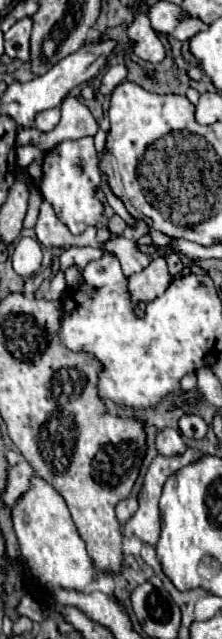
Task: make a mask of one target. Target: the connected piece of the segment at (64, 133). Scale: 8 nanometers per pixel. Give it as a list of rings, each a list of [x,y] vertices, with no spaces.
[[[68,95],[62,105],[62,119],[60,123],[50,131],[50,133],[42,133],[38,129],[24,129],[18,133],[16,143],[24,145],[24,143],[36,143],[38,147],[42,147],[44,151],[52,151],[52,147],[56,147],[62,141],[76,141],[82,137],[94,137],[98,131],[98,123],[92,117],[90,109],[74,95]]]

